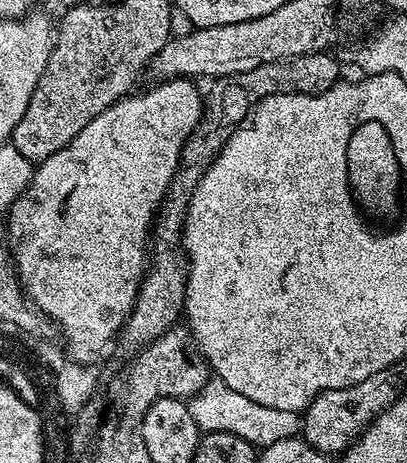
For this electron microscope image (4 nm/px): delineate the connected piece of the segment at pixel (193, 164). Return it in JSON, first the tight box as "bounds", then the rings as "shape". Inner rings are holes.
{"bounds":[120,52,340,352],"shape":[[[323,52],[286,58],[283,62],[260,64],[260,68],[252,68],[252,72],[215,78],[209,83],[210,91],[207,89],[204,94],[202,119],[184,144],[182,161],[172,176],[172,184],[168,184],[166,199],[154,216],[146,274],[142,278],[132,312],[126,317],[120,331],[120,342],[122,338],[130,352],[137,352],[149,342],[155,342],[163,332],[177,323],[174,321],[186,309],[186,272],[190,269],[190,262],[186,259],[186,249],[181,244],[182,224],[186,221],[186,205],[190,202],[200,176],[208,172],[220,148],[224,148],[232,132],[245,122],[247,114],[260,100],[273,94],[322,94],[332,88],[340,78],[338,62],[332,55],[333,53]]]}

